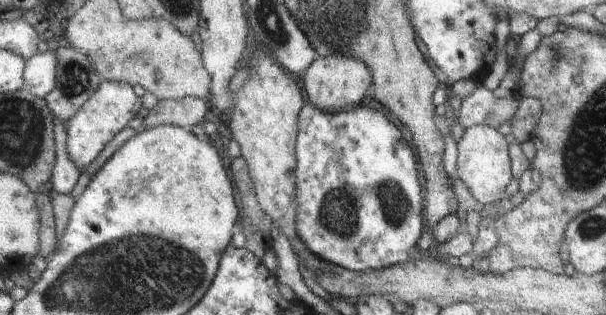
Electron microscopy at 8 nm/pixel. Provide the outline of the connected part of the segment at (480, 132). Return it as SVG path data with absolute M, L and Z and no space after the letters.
M473 126L465 130L457 147L457 175L467 186L471 195L484 204L501 200L501 195L505 195L505 189L511 183L511 161L509 161L505 136L491 126Z

